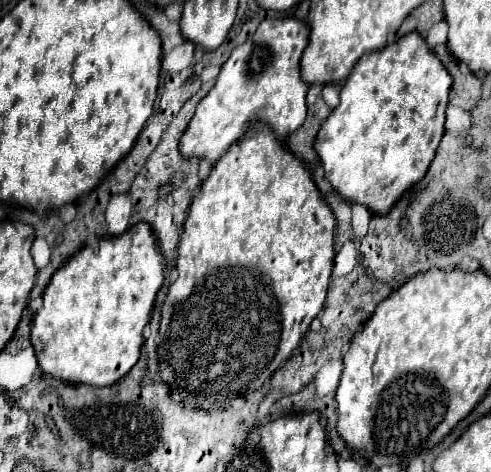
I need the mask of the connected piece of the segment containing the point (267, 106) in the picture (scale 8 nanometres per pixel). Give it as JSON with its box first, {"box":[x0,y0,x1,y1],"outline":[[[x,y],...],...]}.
{"box":[179,18,309,164],"outline":[[[267,18],[263,20],[263,24],[259,24],[251,42],[253,42],[253,48],[235,48],[231,52],[229,60],[221,66],[221,74],[215,86],[199,102],[195,116],[191,118],[191,122],[187,124],[187,130],[179,140],[179,152],[183,152],[183,156],[199,158],[215,164],[231,148],[231,144],[235,144],[241,136],[245,136],[251,122],[269,124],[279,140],[285,140],[289,134],[293,134],[303,126],[307,116],[305,96],[309,86],[299,76],[299,60],[309,42],[309,28],[295,18]]]}

